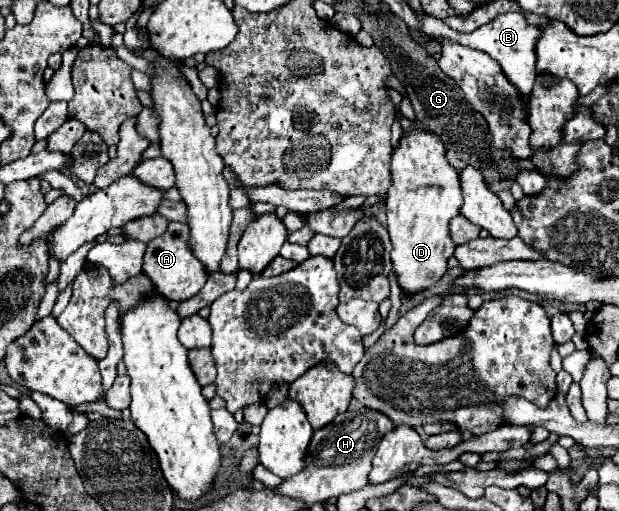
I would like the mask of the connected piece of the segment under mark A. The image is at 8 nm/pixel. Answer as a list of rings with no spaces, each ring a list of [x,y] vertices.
[[[170,222],[166,232],[152,242],[148,242],[146,254],[144,254],[144,274],[158,286],[158,290],[168,298],[168,300],[188,300],[192,298],[208,280],[208,270],[206,266],[194,256],[192,248],[188,246],[190,240],[190,228],[188,224],[180,222]]]

